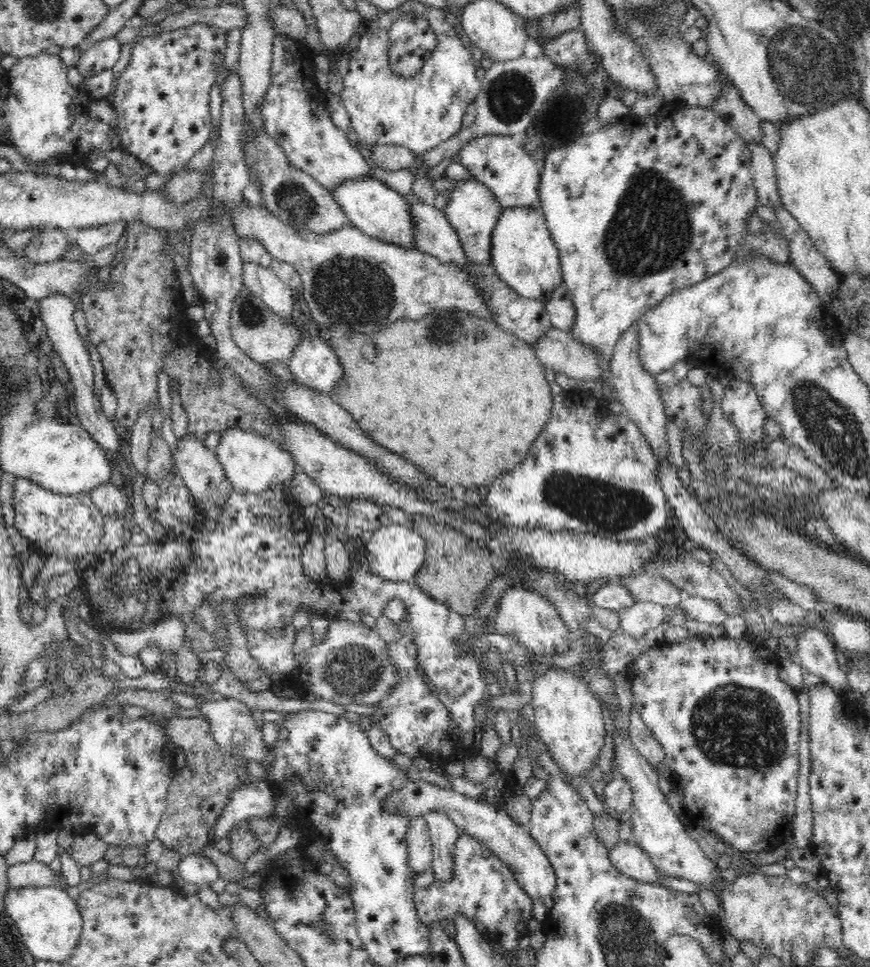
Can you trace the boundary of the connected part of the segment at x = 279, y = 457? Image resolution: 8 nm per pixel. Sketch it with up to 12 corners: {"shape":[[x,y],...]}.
{"shape":[[226,430],[215,454],[233,490],[260,495],[293,478],[276,441]]}

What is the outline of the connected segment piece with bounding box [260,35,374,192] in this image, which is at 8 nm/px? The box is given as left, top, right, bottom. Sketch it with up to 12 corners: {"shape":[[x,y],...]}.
{"shape":[[274,37],[265,131],[331,192],[372,177],[365,148],[312,100],[310,50]]}

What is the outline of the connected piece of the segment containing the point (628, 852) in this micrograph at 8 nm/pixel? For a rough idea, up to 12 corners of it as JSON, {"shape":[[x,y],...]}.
{"shape":[[630,841],[609,851],[628,878],[662,885],[650,856]]}

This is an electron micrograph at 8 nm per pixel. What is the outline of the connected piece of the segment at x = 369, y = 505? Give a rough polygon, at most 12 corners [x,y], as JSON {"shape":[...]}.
{"shape":[[350,499],[345,532],[349,537],[392,524],[382,508]]}

